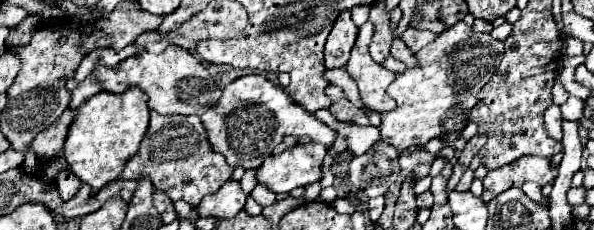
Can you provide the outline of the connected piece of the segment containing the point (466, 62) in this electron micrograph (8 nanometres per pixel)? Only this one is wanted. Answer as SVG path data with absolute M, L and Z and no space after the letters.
M463 20L441 32L417 52L419 66L397 74L395 82L389 86L389 96L397 102L397 108L381 114L383 124L379 130L383 140L401 152L409 146L423 146L431 138L445 136L449 142L457 140L469 122L469 110L475 104L477 92L497 70L501 56L501 40L491 38L491 34L475 34Z

